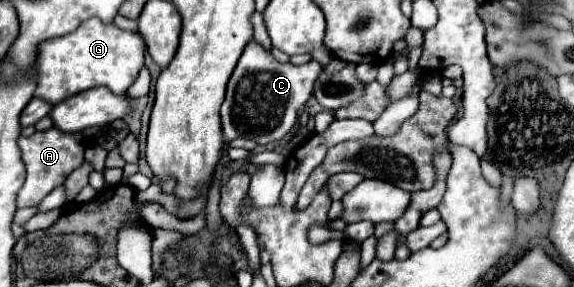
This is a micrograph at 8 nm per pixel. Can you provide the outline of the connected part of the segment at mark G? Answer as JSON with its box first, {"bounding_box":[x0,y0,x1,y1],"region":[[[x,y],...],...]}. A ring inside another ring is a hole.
{"bounding_box":[35,17,145,105],"region":[[[91,17],[81,23],[77,31],[39,45],[35,95],[51,105],[99,85],[107,87],[111,93],[125,95],[143,69],[143,57],[145,39],[141,39],[137,31],[125,31],[113,23],[107,25],[101,19]]]}

